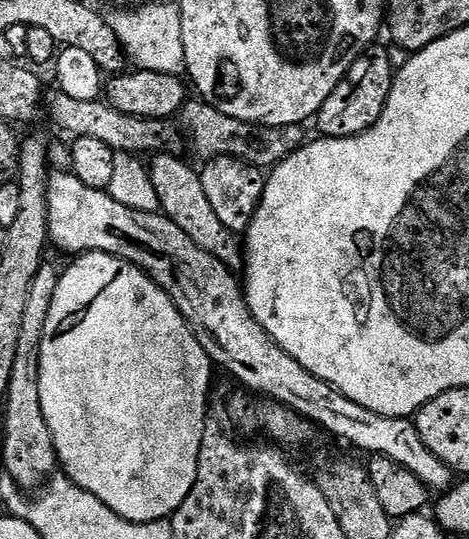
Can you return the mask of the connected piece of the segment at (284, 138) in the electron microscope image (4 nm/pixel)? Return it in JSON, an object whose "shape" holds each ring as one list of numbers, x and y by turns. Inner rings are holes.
{"shape":[[203,101,185,103,178,116,178,126,186,136,191,150,193,147,201,155,201,160,234,157,261,169,275,167,283,159,293,155,306,142,305,128,299,123,282,125,281,127,257,127,255,123,226,117,226,113,214,109,214,105]]}

